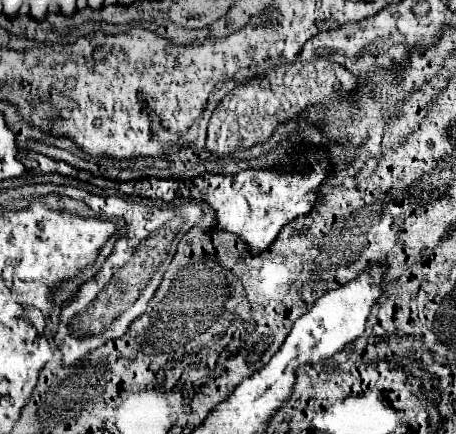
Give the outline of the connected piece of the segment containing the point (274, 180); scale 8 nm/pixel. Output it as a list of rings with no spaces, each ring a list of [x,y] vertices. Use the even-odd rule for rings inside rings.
[[[313,153],[309,157],[313,169],[309,175],[279,175],[275,171],[239,171],[237,175],[201,175],[193,179],[191,183],[177,185],[175,197],[183,199],[195,199],[201,203],[207,203],[215,211],[215,225],[213,231],[229,231],[235,233],[249,249],[251,255],[261,253],[267,249],[279,231],[293,221],[299,215],[305,215],[311,211],[311,207],[317,201],[317,189],[321,181],[331,171],[329,159],[325,155]]]

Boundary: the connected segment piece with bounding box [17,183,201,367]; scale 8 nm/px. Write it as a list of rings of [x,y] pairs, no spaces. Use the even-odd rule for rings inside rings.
[[[53,183],[17,187],[17,197],[31,197],[31,195],[41,197],[49,193],[67,195],[67,197],[85,201],[95,213],[105,213],[107,217],[121,219],[123,223],[127,223],[125,235],[121,235],[115,241],[115,249],[101,265],[101,271],[95,277],[81,283],[79,289],[75,291],[75,297],[61,305],[59,329],[53,339],[57,347],[63,351],[63,363],[71,367],[87,353],[105,345],[109,339],[123,337],[129,325],[147,309],[147,303],[153,297],[155,289],[159,287],[161,277],[175,253],[171,249],[173,243],[177,243],[179,237],[199,221],[197,217],[201,215],[201,207],[197,203],[195,205],[185,203],[167,211],[151,209],[153,215],[145,215],[145,223],[139,223],[137,221],[139,205],[133,201],[123,201],[117,197],[97,197],[79,187],[63,187],[63,185],[53,185]],[[181,209],[183,209],[183,215],[181,215]]]

